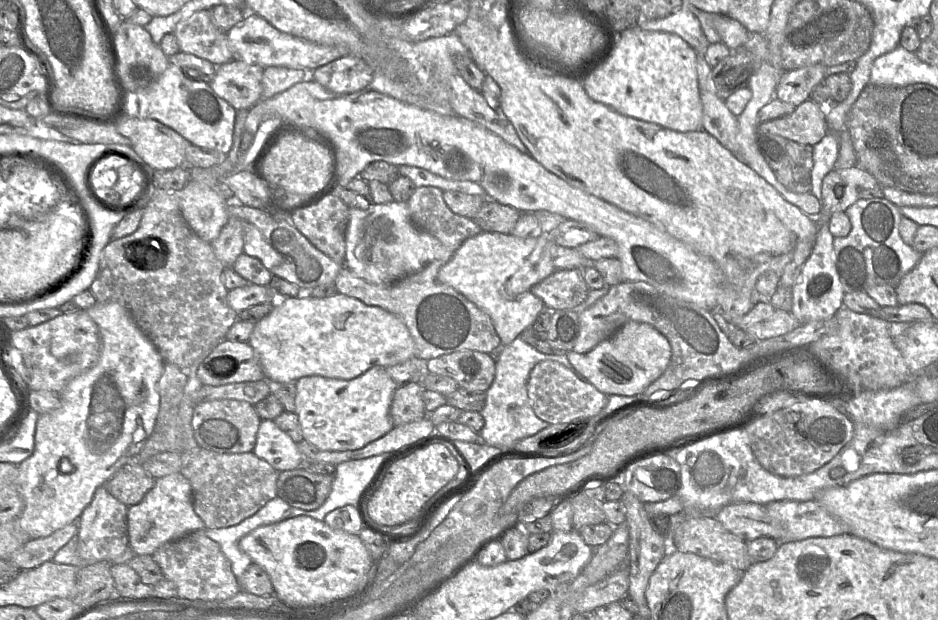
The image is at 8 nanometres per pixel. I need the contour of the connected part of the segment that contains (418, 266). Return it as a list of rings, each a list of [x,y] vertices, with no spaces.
[[[391,201],[385,204],[372,204],[367,209],[350,208],[349,222],[345,232],[344,267],[357,277],[373,284],[390,284],[421,270],[434,260],[443,258],[444,247],[440,241],[412,224],[406,202]]]

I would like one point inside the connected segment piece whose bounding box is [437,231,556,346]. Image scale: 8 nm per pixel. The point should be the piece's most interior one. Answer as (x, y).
(496, 271)

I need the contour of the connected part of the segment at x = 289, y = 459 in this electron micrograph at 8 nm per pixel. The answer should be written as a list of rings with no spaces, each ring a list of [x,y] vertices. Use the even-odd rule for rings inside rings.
[[[273,420],[260,422],[252,452],[279,472],[307,468],[307,460],[300,453],[297,443]]]

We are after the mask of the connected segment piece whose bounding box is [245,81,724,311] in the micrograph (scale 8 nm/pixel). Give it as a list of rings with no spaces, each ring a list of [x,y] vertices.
[[[315,81],[295,84],[269,99],[262,99],[250,110],[245,129],[254,135],[259,125],[268,118],[279,118],[278,127],[295,133],[320,137],[338,150],[337,188],[346,187],[371,162],[384,161],[400,166],[415,166],[450,180],[468,180],[478,183],[487,197],[509,205],[520,212],[548,211],[565,219],[582,222],[600,237],[613,239],[618,245],[617,257],[622,266],[622,282],[643,281],[676,299],[693,303],[712,311],[724,284],[724,276],[713,260],[698,254],[682,241],[657,228],[649,221],[630,214],[617,206],[576,188],[547,170],[530,154],[523,153],[482,125],[460,116],[445,116],[401,102],[380,92],[364,89],[351,94],[336,94]]]

